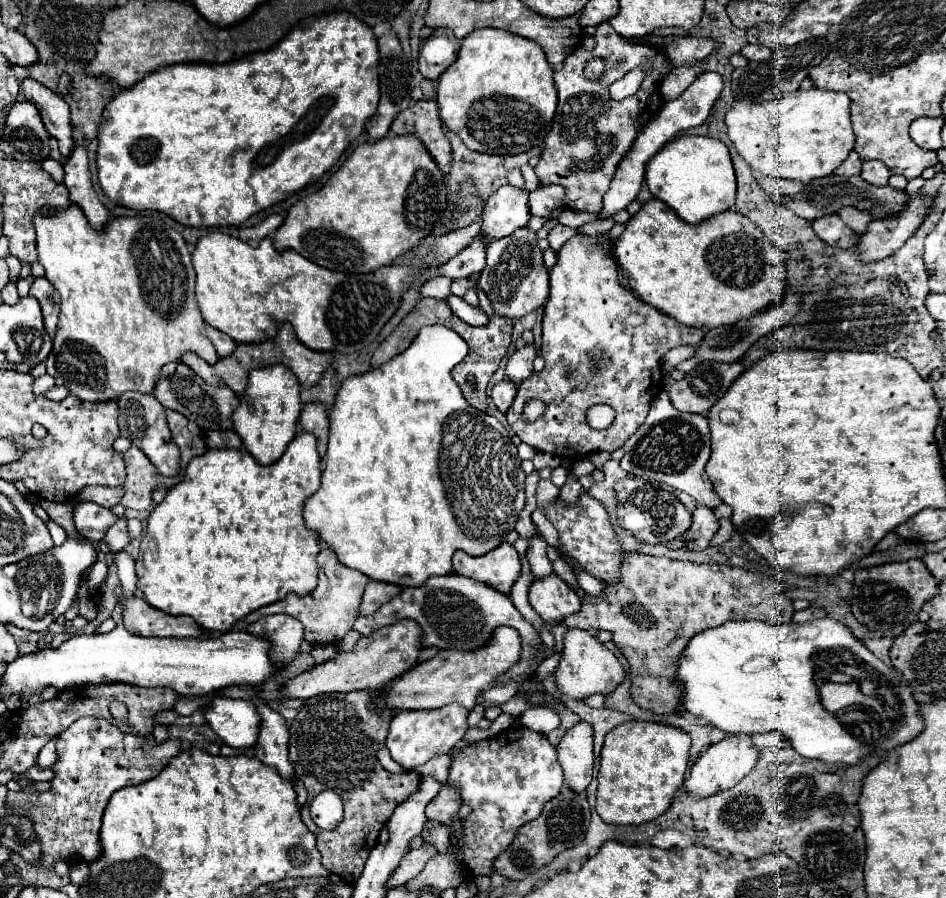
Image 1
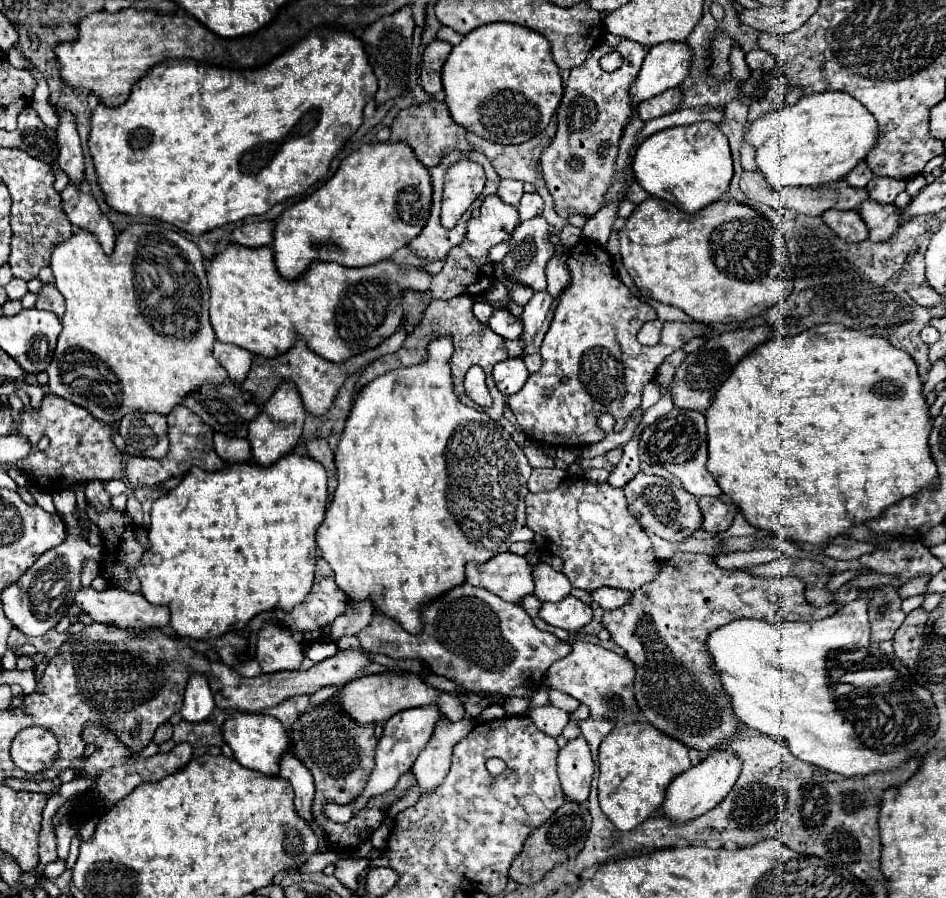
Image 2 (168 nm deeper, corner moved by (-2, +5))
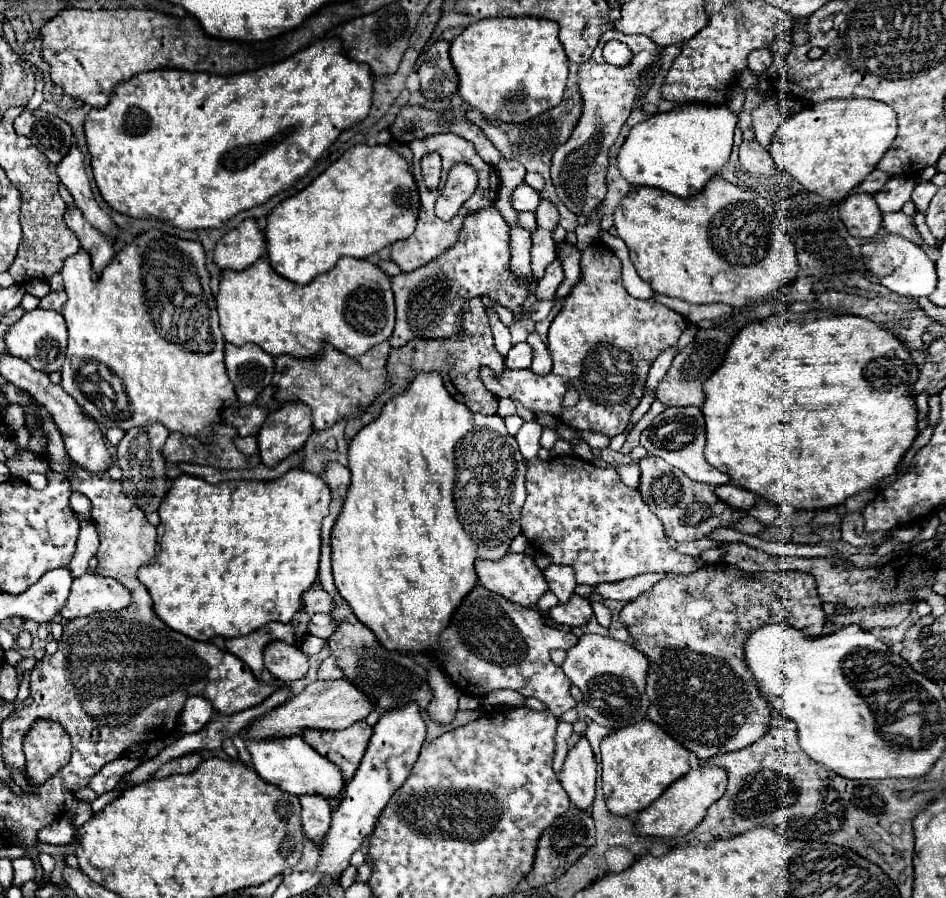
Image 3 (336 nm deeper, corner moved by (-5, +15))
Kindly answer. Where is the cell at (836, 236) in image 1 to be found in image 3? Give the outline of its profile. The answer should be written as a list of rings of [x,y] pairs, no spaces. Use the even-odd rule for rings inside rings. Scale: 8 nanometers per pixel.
[[[850,194],[838,204],[840,218],[852,236],[872,238],[882,226],[882,212],[870,194]]]

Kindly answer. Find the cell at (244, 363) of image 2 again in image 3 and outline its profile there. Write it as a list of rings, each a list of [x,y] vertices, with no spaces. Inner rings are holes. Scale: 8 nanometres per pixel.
[[[226,344],[224,364],[236,388],[236,396],[246,404],[254,402],[260,390],[270,384],[274,372],[274,358],[256,344]]]

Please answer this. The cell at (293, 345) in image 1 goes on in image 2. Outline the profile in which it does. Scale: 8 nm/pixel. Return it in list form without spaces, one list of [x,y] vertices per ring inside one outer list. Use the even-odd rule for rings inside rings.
[[[397,330],[397,332],[395,332],[391,338],[387,338],[387,342],[383,342],[379,348],[367,350],[365,354],[359,354],[359,356],[355,356],[355,358],[349,358],[347,362],[341,362],[341,364],[327,362],[325,358],[321,358],[319,354],[315,354],[313,350],[309,350],[307,342],[299,340],[297,346],[293,346],[293,348],[291,348],[289,352],[285,352],[283,356],[277,356],[277,358],[271,358],[271,360],[269,360],[269,358],[263,358],[263,356],[255,356],[255,358],[253,358],[253,366],[251,366],[251,372],[249,372],[247,380],[241,384],[241,388],[243,388],[245,392],[249,392],[249,394],[255,396],[253,402],[261,402],[261,406],[263,406],[263,404],[271,398],[271,394],[273,394],[283,382],[295,382],[295,388],[297,388],[299,396],[303,398],[305,408],[307,408],[311,414],[321,416],[321,414],[325,414],[325,412],[331,408],[331,404],[333,404],[333,400],[335,400],[339,388],[345,384],[345,380],[347,380],[351,374],[355,374],[359,368],[371,364],[373,360],[377,360],[377,358],[381,358],[381,356],[385,356],[385,354],[397,352],[397,350],[403,346],[405,336],[407,336],[405,330]]]

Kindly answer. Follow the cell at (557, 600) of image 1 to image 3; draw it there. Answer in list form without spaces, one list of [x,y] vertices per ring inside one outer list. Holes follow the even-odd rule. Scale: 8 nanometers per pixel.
[[[572,594],[566,604],[558,604],[550,610],[550,618],[566,626],[582,626],[590,620],[590,616],[592,616],[590,602],[578,594]]]

